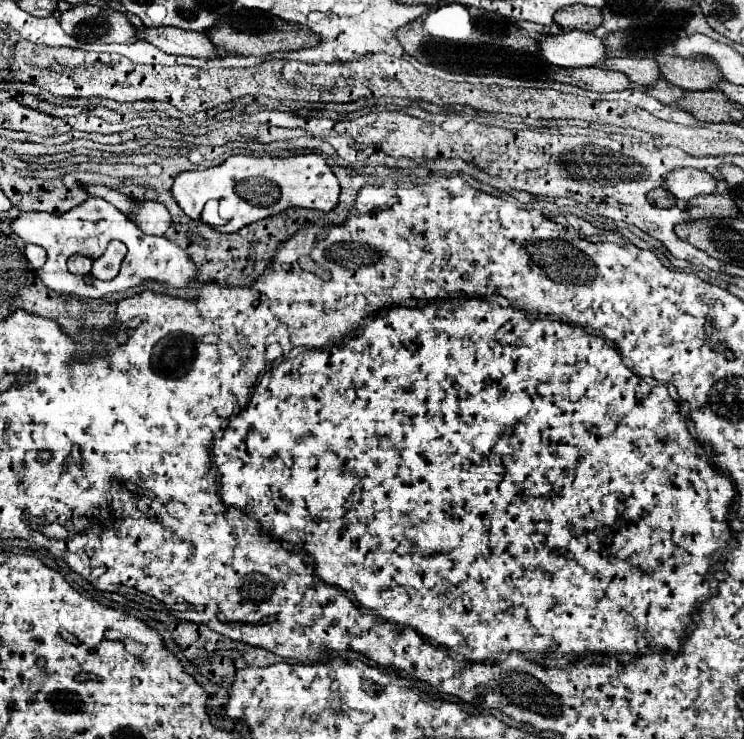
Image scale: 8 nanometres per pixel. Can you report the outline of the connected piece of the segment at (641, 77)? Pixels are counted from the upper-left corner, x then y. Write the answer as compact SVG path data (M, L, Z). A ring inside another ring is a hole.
M607 58L603 62L603 68L607 70L617 70L623 72L631 78L633 84L641 86L653 86L659 78L659 64L649 58Z

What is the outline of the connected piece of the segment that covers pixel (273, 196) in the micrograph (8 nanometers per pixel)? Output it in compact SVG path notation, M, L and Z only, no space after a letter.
M239 154L239 156L229 156L223 164L207 168L203 172L181 172L173 182L171 194L173 194L175 202L183 208L183 212L193 220L197 220L201 216L201 210L207 200L219 200L221 202L221 218L225 218L225 224L217 226L217 230L219 232L237 232L251 222L259 222L267 216L279 214L291 206L317 208L317 210L329 212L337 206L339 182L321 154L305 154L305 156L291 156L291 158L267 158L267 156L255 158L255 156Z

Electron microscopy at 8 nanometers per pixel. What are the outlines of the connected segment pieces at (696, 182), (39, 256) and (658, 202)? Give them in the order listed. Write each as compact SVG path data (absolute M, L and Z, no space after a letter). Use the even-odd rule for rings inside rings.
M679 168L667 176L667 190L679 200L691 200L699 194L715 194L717 180L709 172L693 170L693 168Z
M29 244L29 246L25 248L25 256L27 256L27 260L31 262L31 266L37 268L37 270L45 264L45 258L47 258L45 250L43 250L41 246L35 246L35 244Z
M653 190L653 198L651 202L657 206L657 208L673 208L675 206L675 198L667 192L661 192L661 190Z

